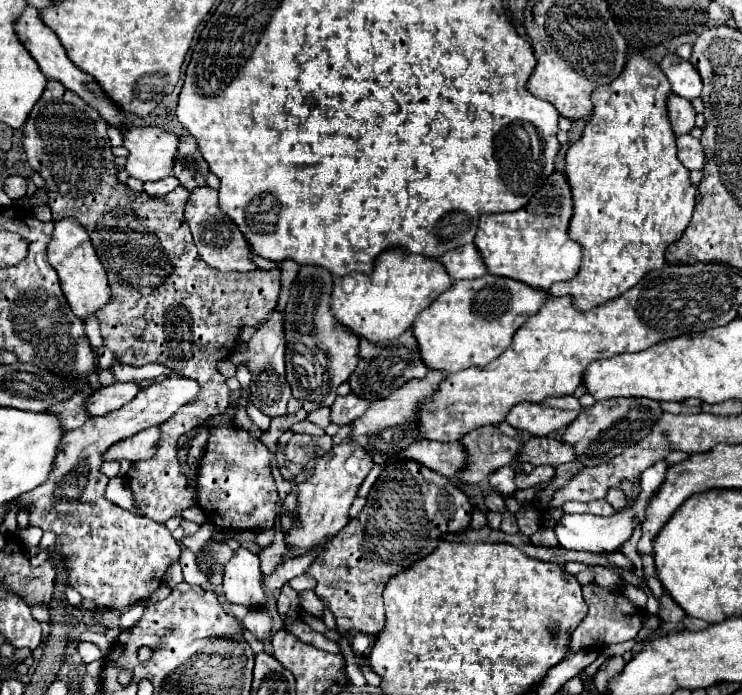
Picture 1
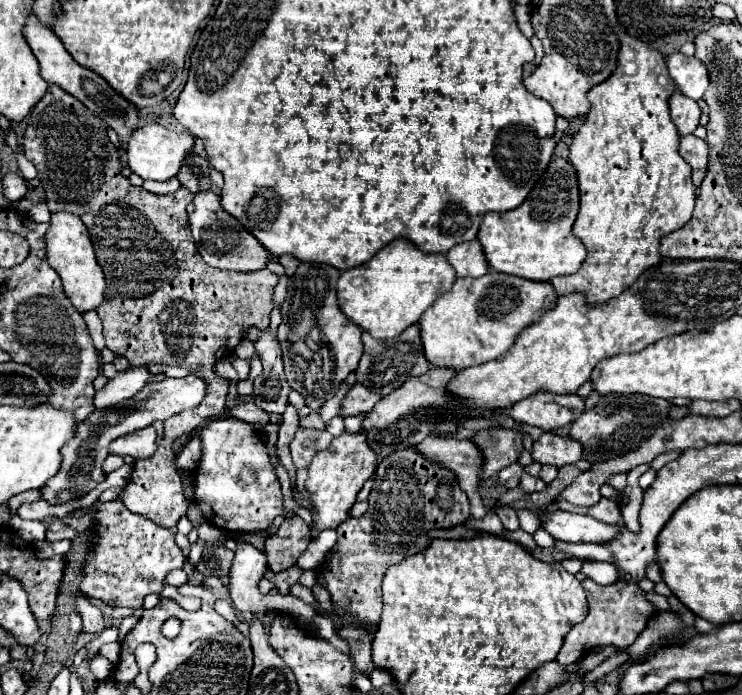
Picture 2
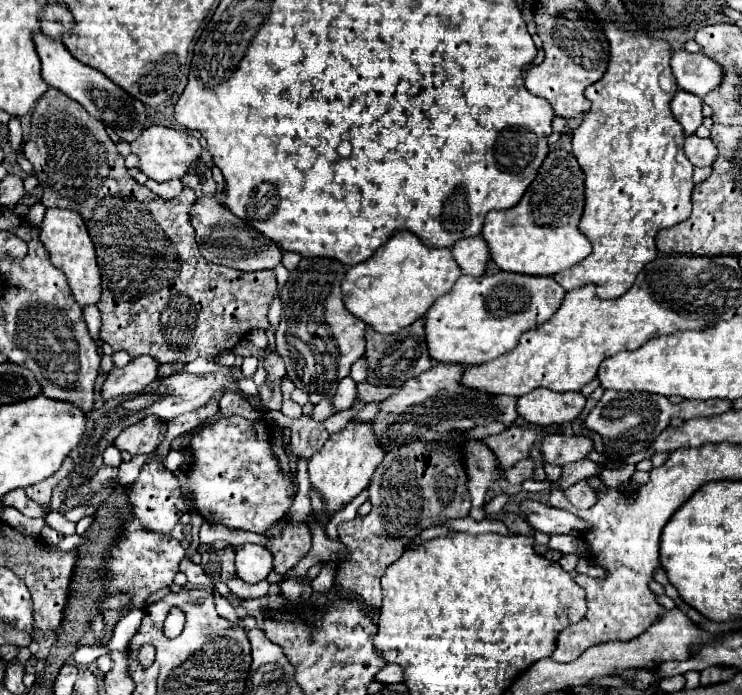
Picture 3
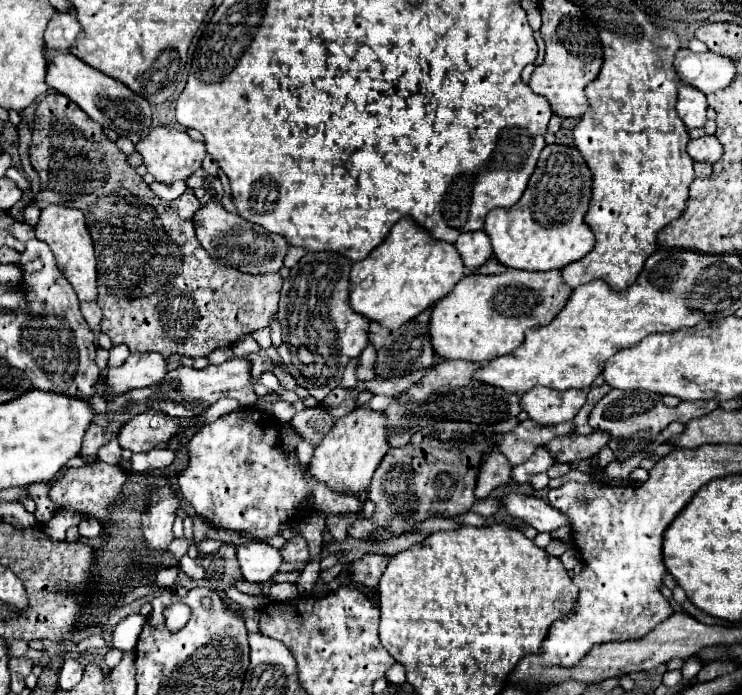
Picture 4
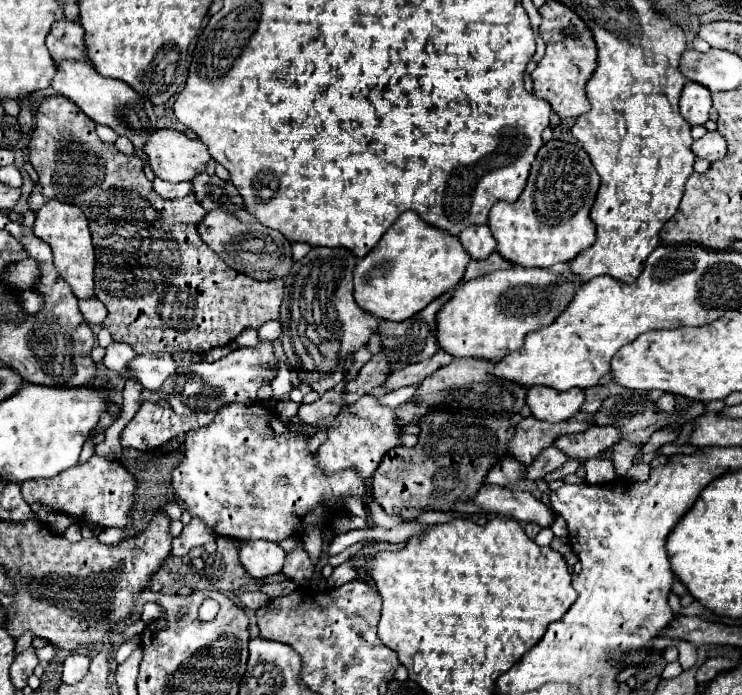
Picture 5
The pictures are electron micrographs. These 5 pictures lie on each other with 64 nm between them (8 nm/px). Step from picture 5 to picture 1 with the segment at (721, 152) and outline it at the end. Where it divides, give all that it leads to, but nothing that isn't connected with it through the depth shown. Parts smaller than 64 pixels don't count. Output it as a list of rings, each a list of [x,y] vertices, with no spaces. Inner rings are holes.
[[[684,134],[676,140],[676,144],[678,144],[678,158],[688,170],[702,170],[704,168],[706,156],[704,156],[704,148],[698,138]]]

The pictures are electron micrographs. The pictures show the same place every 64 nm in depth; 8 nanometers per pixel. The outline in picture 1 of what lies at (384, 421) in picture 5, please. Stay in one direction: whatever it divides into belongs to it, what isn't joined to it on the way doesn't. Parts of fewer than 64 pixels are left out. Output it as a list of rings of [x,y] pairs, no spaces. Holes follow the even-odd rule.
[[[352,438],[342,440],[340,444],[334,444],[332,450],[324,452],[320,458],[316,458],[316,466],[312,474],[298,484],[298,526],[290,530],[286,536],[286,542],[298,548],[298,554],[304,554],[312,546],[320,544],[326,536],[338,534],[350,520],[348,510],[360,490],[360,484],[372,470],[374,460],[360,448],[360,444]]]

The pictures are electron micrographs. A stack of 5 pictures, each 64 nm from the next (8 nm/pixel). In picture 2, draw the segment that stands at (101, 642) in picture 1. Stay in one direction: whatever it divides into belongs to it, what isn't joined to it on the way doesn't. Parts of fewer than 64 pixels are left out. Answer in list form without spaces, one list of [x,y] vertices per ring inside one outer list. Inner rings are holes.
[[[104,644],[100,648],[100,654],[106,656],[108,660],[112,660],[114,664],[120,662],[120,644]]]

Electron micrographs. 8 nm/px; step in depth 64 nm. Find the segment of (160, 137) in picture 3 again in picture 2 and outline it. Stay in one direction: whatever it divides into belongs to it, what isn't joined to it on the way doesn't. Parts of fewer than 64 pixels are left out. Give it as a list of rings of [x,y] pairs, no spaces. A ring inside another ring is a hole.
[[[160,124],[138,128],[128,142],[128,166],[144,180],[168,180],[178,176],[184,160],[194,154],[194,138],[188,132],[172,132]]]

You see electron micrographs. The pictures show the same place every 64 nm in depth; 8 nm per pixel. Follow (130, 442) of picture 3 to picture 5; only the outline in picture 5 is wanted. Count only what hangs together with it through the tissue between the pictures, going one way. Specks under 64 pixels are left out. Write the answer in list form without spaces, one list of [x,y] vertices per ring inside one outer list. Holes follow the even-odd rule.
[[[142,402],[134,418],[126,424],[120,434],[124,448],[154,450],[178,434],[186,434],[192,428],[202,426],[202,418],[178,416],[172,408],[160,406],[158,402]]]

